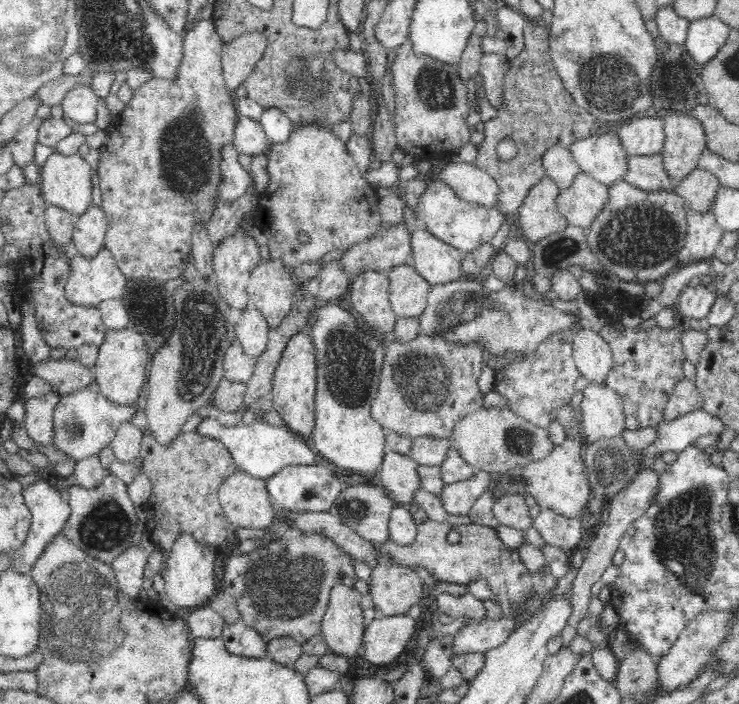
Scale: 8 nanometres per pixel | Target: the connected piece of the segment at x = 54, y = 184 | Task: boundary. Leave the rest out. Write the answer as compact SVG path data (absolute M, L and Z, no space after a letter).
M53 150L44 160L40 172L42 172L44 197L49 205L63 208L75 216L80 216L88 206L92 206L92 166L78 153L66 154Z

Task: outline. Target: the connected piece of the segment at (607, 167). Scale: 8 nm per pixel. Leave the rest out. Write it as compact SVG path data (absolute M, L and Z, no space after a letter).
M594 133L577 138L568 149L582 171L609 187L622 180L627 154L616 134Z

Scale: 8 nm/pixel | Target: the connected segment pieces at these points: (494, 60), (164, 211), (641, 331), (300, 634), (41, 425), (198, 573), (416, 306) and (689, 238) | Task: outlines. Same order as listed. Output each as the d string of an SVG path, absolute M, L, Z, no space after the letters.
M483 54L480 64L480 76L484 83L484 89L492 106L496 106L502 95L503 79L506 76L506 56L500 54Z
M212 20L193 23L183 35L185 60L179 73L181 78L176 83L153 78L146 82L125 104L119 120L104 130L109 142L104 145L107 151L102 151L104 155L99 158L98 174L102 208L106 211L109 227L103 246L112 252L127 278L150 278L164 283L170 279L181 279L191 252L192 222L196 218L208 222L212 210L216 208L220 180L216 156L218 148L224 142L230 142L232 128L210 124L236 124L238 117L223 78L223 45Z
M677 319L670 328L662 328L658 323L652 328L628 328L620 326L620 321L615 320L600 330L613 356L613 364L604 382L622 397L625 428L642 430L655 427L664 419L666 402L677 383L684 378L682 368L686 353L682 338L686 328L687 324L681 319Z
M290 528L284 529L281 535L280 540L270 542L268 546L261 547L250 554L230 554L228 556L230 560L226 560L224 564L222 588L236 596L242 618L257 630L264 642L286 635L299 643L304 643L321 632L321 620L330 600L332 585L346 583L354 586L356 584L355 560L352 556L345 554L342 548L338 548L321 535L302 533Z
M22 386L18 388L16 400L24 398L24 423L27 435L41 448L51 444L52 411L61 398L54 390L44 398L26 398Z
M191 532L177 533L178 536L170 545L170 550L163 552L165 564L161 574L164 577L165 594L177 608L206 606L216 589L216 583L214 582L216 554L209 544L198 543Z
M410 265L393 266L386 275L389 277L389 299L396 316L417 317L427 305L430 282Z
M688 207L685 247L694 260L712 257L723 231L712 210L702 212Z

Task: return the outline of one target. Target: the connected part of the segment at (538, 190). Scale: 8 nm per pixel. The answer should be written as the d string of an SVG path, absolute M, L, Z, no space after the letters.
M544 175L540 182L530 188L524 202L513 216L520 232L531 244L546 235L561 231L568 224L556 206L555 200L559 192L553 180Z

